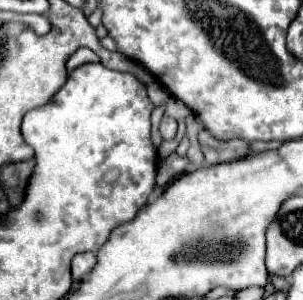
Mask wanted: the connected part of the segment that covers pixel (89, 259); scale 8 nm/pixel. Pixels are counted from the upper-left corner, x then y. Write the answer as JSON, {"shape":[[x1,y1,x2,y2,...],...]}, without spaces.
{"shape":[[83,252,77,254,71,262,71,270,73,270,73,280,81,280,83,276,87,276,91,272,91,268,95,266,95,254,93,252]]}

